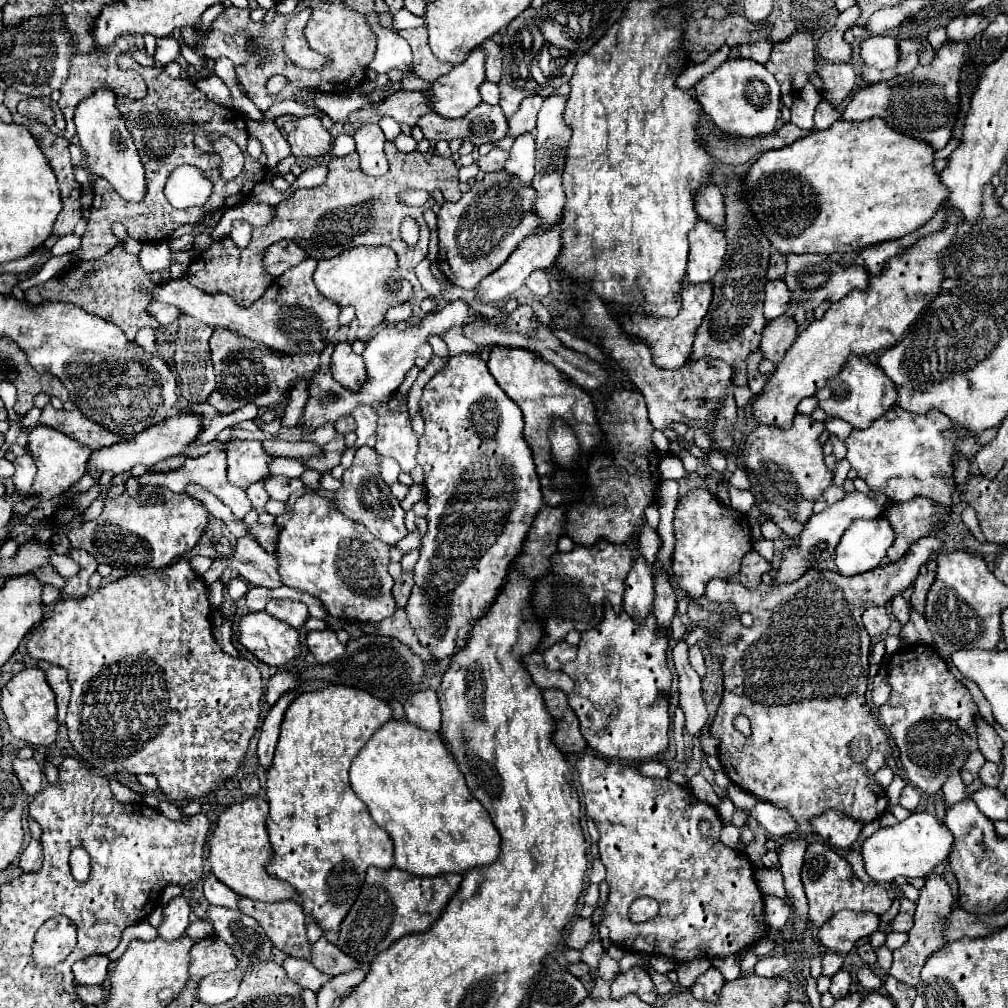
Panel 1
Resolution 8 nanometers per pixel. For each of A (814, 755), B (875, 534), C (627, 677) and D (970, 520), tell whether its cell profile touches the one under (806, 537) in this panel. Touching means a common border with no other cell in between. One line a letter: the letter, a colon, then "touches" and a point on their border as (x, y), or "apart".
A: touches (795, 580)
B: touches (848, 527)
C: apart
D: apart

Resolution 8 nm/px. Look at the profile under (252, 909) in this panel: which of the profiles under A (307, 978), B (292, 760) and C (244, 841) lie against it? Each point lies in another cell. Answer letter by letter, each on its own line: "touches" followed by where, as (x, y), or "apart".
A: touches (299, 957)
B: touches (303, 908)
C: touches (268, 902)

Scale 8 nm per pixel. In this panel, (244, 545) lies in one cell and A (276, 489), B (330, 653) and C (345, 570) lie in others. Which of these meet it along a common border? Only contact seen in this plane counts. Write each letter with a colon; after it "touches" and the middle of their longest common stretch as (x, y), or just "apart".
A: apart
B: apart
C: touches (277, 567)

